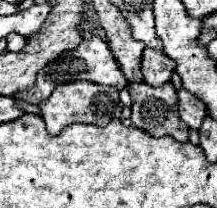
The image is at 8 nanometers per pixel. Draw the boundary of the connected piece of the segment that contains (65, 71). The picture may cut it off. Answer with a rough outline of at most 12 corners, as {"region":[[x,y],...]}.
{"region":[[86,32],[38,82],[16,98],[46,100],[62,82],[88,80],[126,88],[118,62],[100,36]]}

